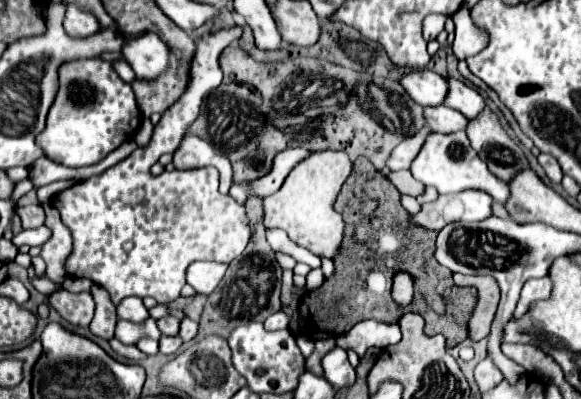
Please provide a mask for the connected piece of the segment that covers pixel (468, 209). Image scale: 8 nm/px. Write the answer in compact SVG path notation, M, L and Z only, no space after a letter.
M462 190L458 194L444 194L438 200L422 204L420 212L410 214L410 222L420 228L438 230L450 222L484 220L492 214L490 196L482 190Z

